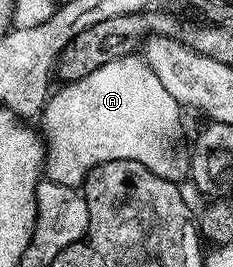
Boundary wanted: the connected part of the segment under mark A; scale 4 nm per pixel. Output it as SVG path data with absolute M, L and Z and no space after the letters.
M132 54L105 62L93 74L62 87L60 92L50 93L41 113L46 179L79 188L94 164L136 160L161 178L182 181L184 169L179 169L179 160L171 149L181 106L142 58Z

